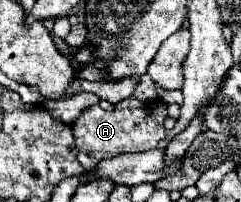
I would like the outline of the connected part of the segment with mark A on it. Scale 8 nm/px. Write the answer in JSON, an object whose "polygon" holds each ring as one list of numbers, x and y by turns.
{"polygon":[[164,103,122,109,122,111,104,111,100,105,92,105,86,111,82,111,82,115,72,125,76,149,78,149,78,161,86,171,92,171,102,159,110,159,122,153,140,153,154,149,166,137,166,129,164,129,166,117,168,111]]}

